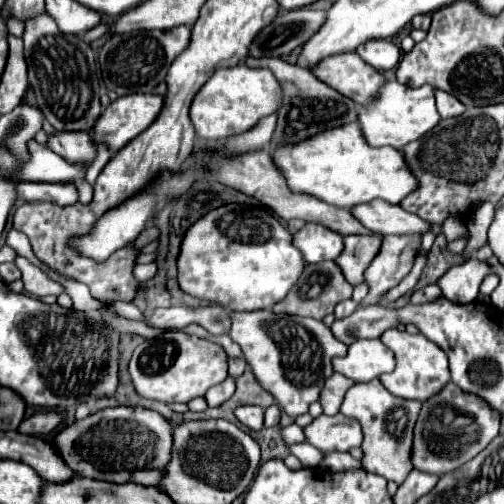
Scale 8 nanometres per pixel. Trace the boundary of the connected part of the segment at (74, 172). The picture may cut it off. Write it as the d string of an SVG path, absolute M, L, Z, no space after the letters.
M35 140L29 142L31 160L21 164L17 170L17 180L35 180L35 182L67 182L67 180L83 180L85 168L79 164L69 164L53 150L43 148Z

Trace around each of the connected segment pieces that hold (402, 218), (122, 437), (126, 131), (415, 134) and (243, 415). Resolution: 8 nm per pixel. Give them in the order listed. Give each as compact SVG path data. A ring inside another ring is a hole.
M373 200L373 204L361 204L361 208L351 208L351 214L371 232L387 234L425 234L429 222L421 220L417 214L405 212L401 206L385 204L383 200Z
M141 406L105 408L101 412L89 414L83 420L69 422L55 434L53 444L79 476L115 484L137 482L145 486L157 486L163 466L169 462L171 424L159 412Z
M129 94L117 98L97 120L95 142L105 142L113 154L119 152L133 136L139 136L153 124L153 116L161 112L161 100L163 96L157 94Z
M391 80L383 88L379 88L377 96L369 104L357 106L357 122L363 130L367 144L393 146L401 150L405 144L421 138L425 132L429 132L439 122L433 88L429 84L421 88L405 88L397 80Z
M239 406L235 410L235 416L239 418L241 424L245 424L251 430L261 430L263 428L263 408L261 406Z

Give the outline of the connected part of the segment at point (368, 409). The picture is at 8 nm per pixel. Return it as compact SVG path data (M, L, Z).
M375 378L363 384L355 384L341 406L341 414L355 418L363 428L363 468L371 474L379 474L385 480L401 484L413 470L411 448L413 448L413 428L421 410L417 400L401 400L385 390L385 386Z

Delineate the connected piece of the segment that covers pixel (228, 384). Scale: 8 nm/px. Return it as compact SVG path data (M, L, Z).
M229 376L227 380L223 380L221 384L209 388L209 392L205 392L205 400L207 400L207 406L213 408L213 406L219 406L223 404L225 400L229 400L235 392L235 380Z

